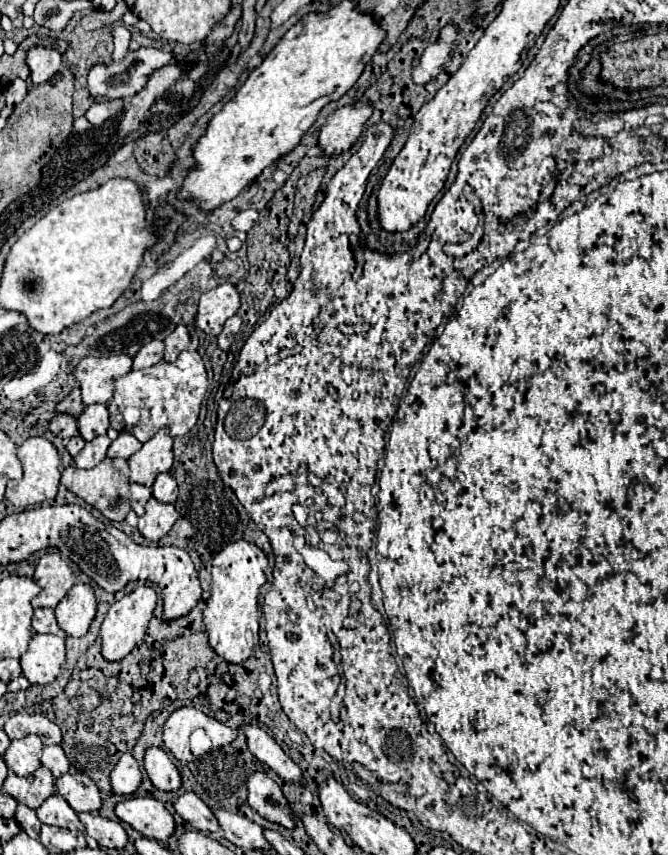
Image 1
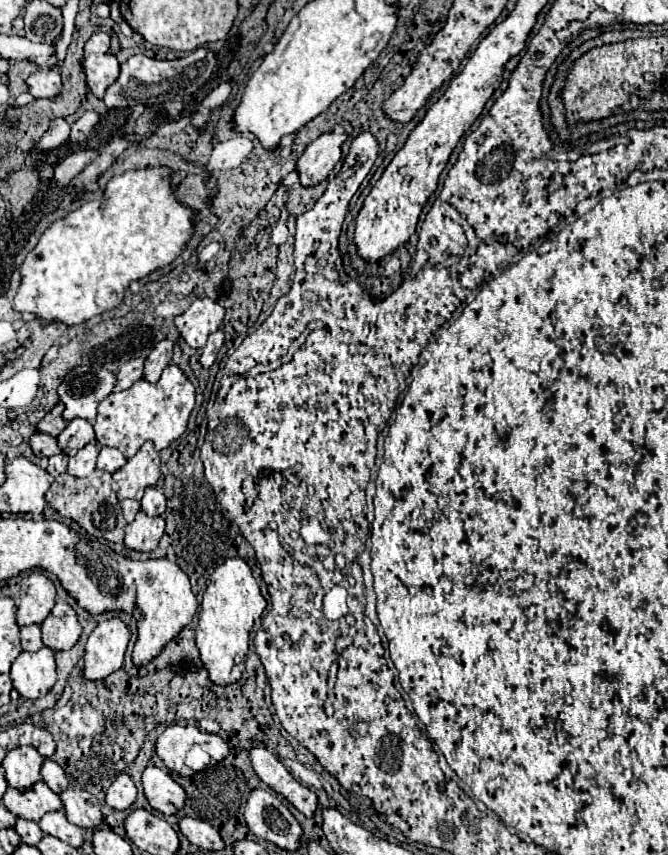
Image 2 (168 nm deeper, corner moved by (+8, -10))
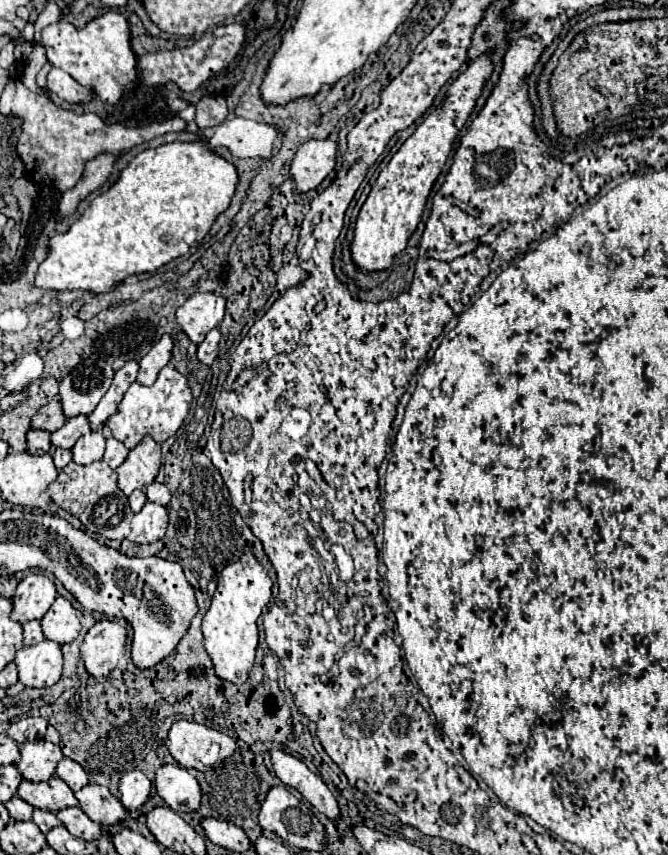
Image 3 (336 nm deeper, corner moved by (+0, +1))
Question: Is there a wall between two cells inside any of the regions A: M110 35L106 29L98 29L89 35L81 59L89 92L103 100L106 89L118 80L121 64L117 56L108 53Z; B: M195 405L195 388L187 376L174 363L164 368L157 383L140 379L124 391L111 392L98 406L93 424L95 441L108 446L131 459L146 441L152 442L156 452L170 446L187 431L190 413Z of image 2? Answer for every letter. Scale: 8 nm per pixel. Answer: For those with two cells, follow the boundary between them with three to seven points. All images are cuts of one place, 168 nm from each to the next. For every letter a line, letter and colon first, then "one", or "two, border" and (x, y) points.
A: one
B: one

